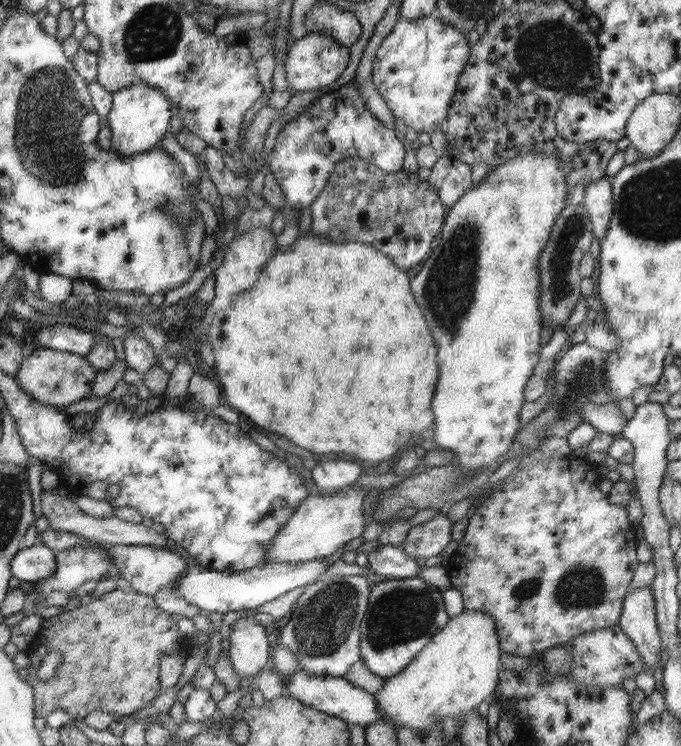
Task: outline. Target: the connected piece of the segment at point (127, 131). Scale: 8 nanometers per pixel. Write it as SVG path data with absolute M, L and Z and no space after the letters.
M147 84L130 86L112 93L113 102L108 116L108 127L112 131L108 148L119 155L143 153L158 148L168 132L172 118L172 104L162 89L150 88Z

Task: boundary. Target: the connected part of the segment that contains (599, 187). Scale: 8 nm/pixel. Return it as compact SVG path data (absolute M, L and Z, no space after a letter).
M602 178L588 183L585 186L583 202L583 206L589 211L589 217L593 218L594 236L602 240L606 237L606 231L610 225L612 213L614 213L610 178Z

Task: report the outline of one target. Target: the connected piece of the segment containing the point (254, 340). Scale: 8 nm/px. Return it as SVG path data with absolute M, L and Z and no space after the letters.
M311 230L304 235L299 234L287 251L279 250L269 260L269 264L266 264L266 268L262 270L262 276L258 277L257 284L250 291L242 293L226 308L216 312L213 325L204 337L204 340L208 340L212 346L215 356L213 366L217 371L216 381L218 385L222 386L226 402L241 416L250 418L250 422L254 422L256 426L260 426L268 432L288 436L288 440L304 450L302 452L304 455L306 455L306 450L324 455L326 452L346 452L346 454L360 458L357 460L358 462L368 460L374 466L382 460L392 458L410 438L414 438L414 436L420 438L422 436L420 432L424 428L434 426L430 402L432 402L436 380L438 380L436 346L434 346L434 340L426 326L424 314L420 312L420 306L416 304L416 300L410 292L410 284L412 284L410 276L400 270L393 258L388 257L370 243L330 242L328 237L312 233Z

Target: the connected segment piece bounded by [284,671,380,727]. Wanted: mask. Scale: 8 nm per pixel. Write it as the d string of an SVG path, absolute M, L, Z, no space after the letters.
M305 671L284 676L285 695L292 696L294 699L305 703L306 706L313 706L314 710L322 711L350 722L351 725L359 724L362 727L371 725L380 719L378 703L374 695L354 686L343 677L318 677L308 675Z

